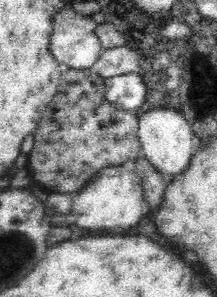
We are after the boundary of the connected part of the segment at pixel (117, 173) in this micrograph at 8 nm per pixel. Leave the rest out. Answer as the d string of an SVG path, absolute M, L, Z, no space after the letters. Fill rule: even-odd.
M110 166L97 172L83 189L73 194L70 213L75 216L75 225L83 229L129 229L143 217L143 201L144 192L139 175L123 166Z

